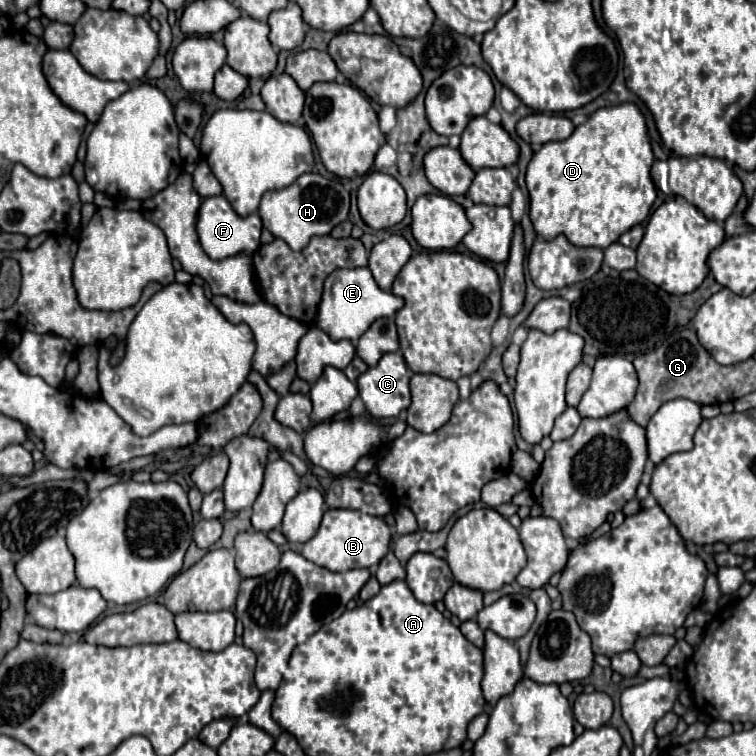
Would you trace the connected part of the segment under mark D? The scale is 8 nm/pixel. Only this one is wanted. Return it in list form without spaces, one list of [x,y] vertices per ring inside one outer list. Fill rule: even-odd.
[[[633,103],[597,109],[593,115],[589,115],[585,125],[575,127],[569,139],[545,143],[529,161],[525,175],[531,197],[529,217],[537,235],[547,241],[557,235],[565,235],[577,247],[609,247],[621,237],[621,233],[649,217],[651,205],[657,197],[657,189],[649,177],[653,159],[645,117]]]

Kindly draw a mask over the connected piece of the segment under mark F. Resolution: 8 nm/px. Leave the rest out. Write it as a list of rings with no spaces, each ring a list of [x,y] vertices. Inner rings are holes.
[[[225,195],[207,197],[201,201],[199,215],[197,215],[197,235],[201,247],[211,259],[225,259],[237,253],[255,253],[259,249],[259,235],[261,235],[261,217],[251,213],[249,217],[239,217]]]

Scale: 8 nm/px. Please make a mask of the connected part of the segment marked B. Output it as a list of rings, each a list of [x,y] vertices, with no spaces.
[[[327,509],[317,533],[303,545],[301,555],[319,567],[325,567],[333,573],[343,573],[355,567],[377,565],[387,555],[389,541],[391,529],[383,519],[351,509]]]

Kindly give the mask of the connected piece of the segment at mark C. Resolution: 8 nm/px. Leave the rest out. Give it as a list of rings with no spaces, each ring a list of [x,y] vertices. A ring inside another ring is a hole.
[[[385,353],[375,367],[369,367],[357,379],[357,389],[363,389],[365,409],[373,417],[397,417],[411,403],[409,393],[411,371],[397,353]]]

